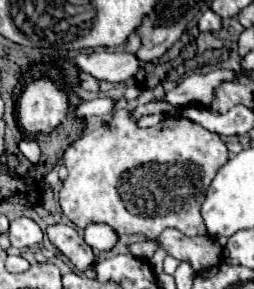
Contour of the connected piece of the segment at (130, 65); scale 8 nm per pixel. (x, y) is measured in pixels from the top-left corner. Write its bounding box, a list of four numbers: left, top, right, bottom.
[75,51,139,83]

